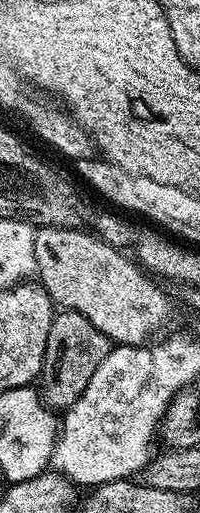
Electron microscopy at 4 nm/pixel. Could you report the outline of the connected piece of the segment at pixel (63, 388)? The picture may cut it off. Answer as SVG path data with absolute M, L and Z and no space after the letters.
M59 310L52 315L49 326L49 342L45 342L45 362L39 371L37 391L40 399L51 410L66 410L77 402L77 398L89 386L93 370L105 362L113 343L96 326L90 324L81 314Z

